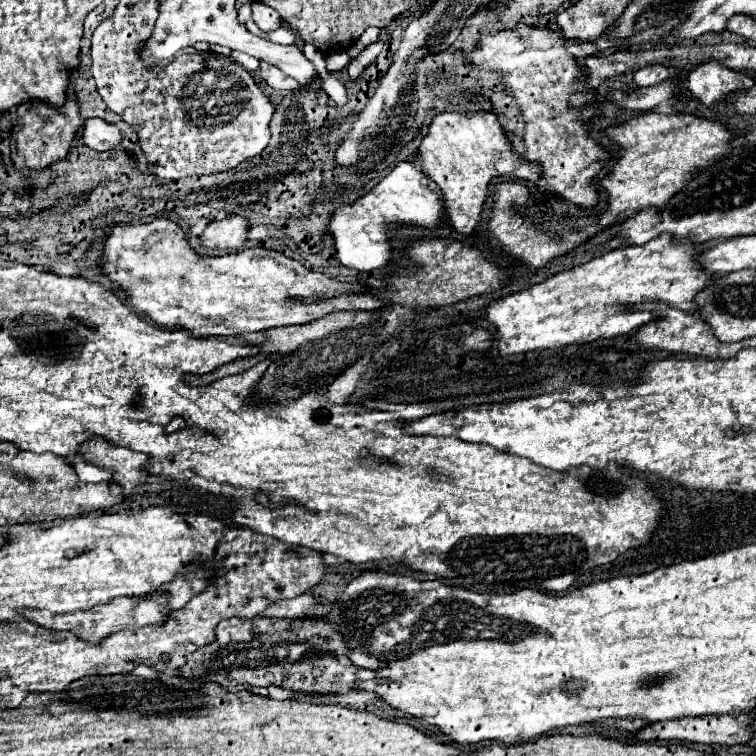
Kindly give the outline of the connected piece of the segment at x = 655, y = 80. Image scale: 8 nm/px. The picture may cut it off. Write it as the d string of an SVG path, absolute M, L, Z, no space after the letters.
M647 65L647 67L633 73L633 83L637 87L659 85L661 81L665 81L669 77L669 73L671 73L671 69L665 65Z

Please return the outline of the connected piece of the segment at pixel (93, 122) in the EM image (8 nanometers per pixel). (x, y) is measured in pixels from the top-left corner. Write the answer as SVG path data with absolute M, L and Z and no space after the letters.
M89 119L83 125L83 143L95 151L111 151L123 141L123 133L117 125L103 119Z

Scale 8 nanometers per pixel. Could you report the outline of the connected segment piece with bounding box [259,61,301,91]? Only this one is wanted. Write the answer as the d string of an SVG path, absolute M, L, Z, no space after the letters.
M261 61L261 77L267 81L267 85L271 85L273 89L277 89L277 91L299 91L301 89L301 85L299 83L295 83L295 81L291 81L279 67L275 67L275 65L269 65L269 63L265 63L265 61Z

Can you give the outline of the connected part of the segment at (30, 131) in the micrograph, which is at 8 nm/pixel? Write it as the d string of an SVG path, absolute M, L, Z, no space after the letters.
M73 89L67 93L67 101L63 107L53 109L45 103L25 103L17 109L17 123L13 127L15 135L15 147L17 153L11 153L13 167L17 171L31 171L31 169L47 169L55 161L61 161L67 157L67 151L75 139L77 129L81 127L81 117L79 117L79 107L77 107L77 97Z

